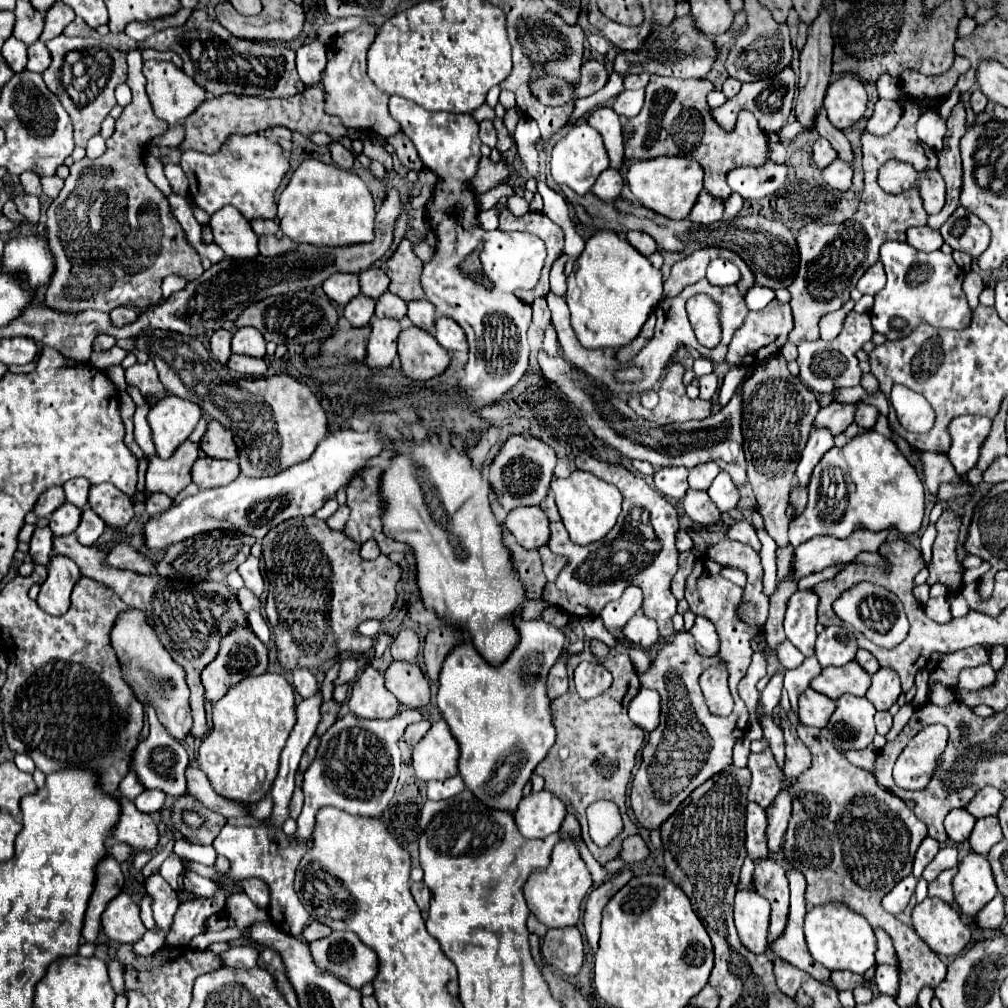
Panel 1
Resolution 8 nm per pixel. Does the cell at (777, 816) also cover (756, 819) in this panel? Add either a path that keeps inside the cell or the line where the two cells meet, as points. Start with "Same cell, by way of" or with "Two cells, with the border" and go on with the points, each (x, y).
Two cells, with the border (766, 810), (767, 829), (765, 840), (768, 848), (769, 858)

